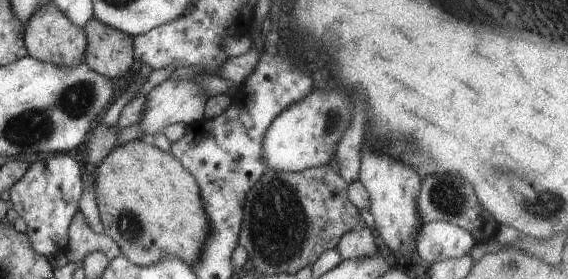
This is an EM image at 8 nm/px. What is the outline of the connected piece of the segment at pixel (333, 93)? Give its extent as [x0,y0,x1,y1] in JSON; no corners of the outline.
[261,88,353,172]

